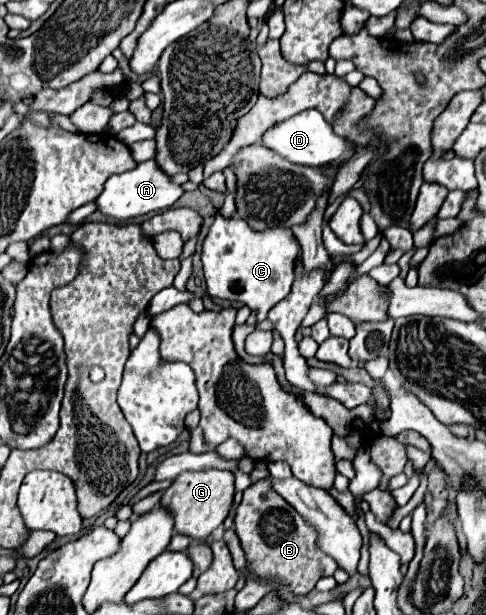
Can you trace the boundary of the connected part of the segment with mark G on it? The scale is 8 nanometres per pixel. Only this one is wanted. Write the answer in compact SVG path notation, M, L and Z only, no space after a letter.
M203 470L183 472L161 496L161 506L173 514L175 532L185 534L191 540L207 540L211 532L223 524L233 502L235 474L229 470Z

